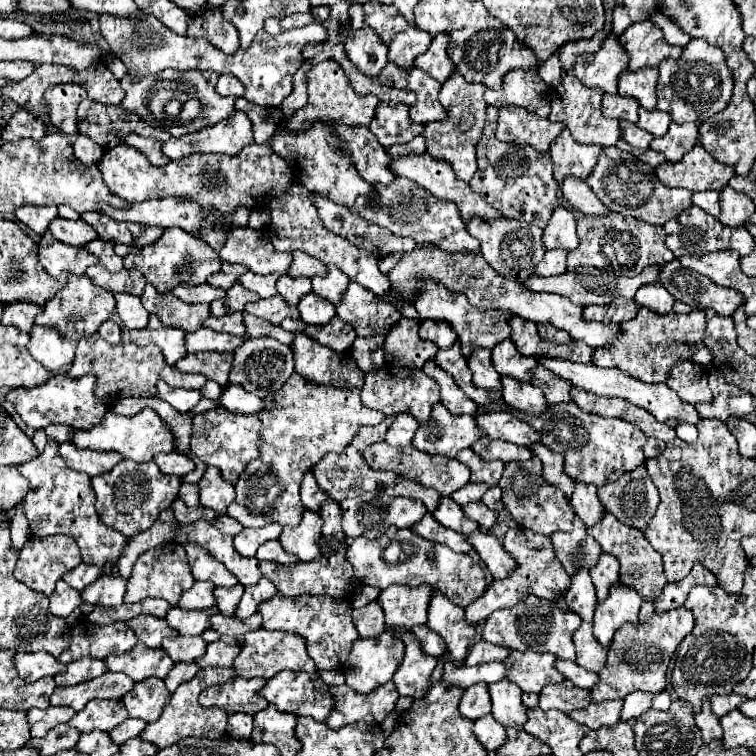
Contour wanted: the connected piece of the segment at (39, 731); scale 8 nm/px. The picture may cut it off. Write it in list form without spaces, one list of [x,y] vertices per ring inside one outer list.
[[[49,707],[45,711],[31,709],[27,713],[27,723],[31,727],[31,737],[45,737],[49,729],[53,729],[59,723],[67,723],[75,715],[73,709],[67,707]]]

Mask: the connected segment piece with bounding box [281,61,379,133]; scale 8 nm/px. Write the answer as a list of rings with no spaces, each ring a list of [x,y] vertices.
[[[321,61],[319,65],[313,65],[313,67],[307,71],[307,91],[309,91],[309,105],[307,105],[305,109],[299,109],[299,113],[295,113],[291,119],[285,119],[285,121],[283,121],[281,129],[283,129],[285,133],[301,133],[301,131],[305,131],[305,129],[311,129],[311,123],[315,123],[315,121],[345,123],[345,125],[349,125],[349,127],[359,127],[359,125],[369,127],[369,123],[371,123],[373,115],[375,115],[375,107],[377,107],[377,103],[379,103],[377,97],[371,97],[371,95],[359,97],[359,95],[351,89],[351,85],[349,85],[349,81],[347,81],[343,69],[341,69],[339,65],[335,65],[335,61]]]

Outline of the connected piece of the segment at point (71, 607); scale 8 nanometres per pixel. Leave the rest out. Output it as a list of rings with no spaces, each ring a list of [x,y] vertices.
[[[63,579],[57,581],[57,587],[49,599],[51,599],[51,613],[55,617],[69,617],[83,601],[79,591],[69,587]]]

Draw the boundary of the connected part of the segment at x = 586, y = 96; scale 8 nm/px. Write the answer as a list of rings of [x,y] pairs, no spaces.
[[[605,29],[601,33],[595,33],[591,39],[581,39],[575,43],[567,43],[561,49],[561,65],[563,65],[563,79],[561,85],[555,87],[555,99],[551,101],[551,121],[561,121],[567,125],[567,129],[571,131],[573,139],[581,145],[601,145],[601,147],[609,147],[615,145],[615,141],[619,141],[619,121],[617,119],[607,119],[601,115],[601,93],[599,89],[587,89],[585,85],[579,85],[579,81],[575,81],[575,73],[571,73],[573,65],[575,65],[575,57],[583,55],[583,53],[595,53],[595,49],[599,49],[599,45],[603,43],[603,39],[607,37]]]

